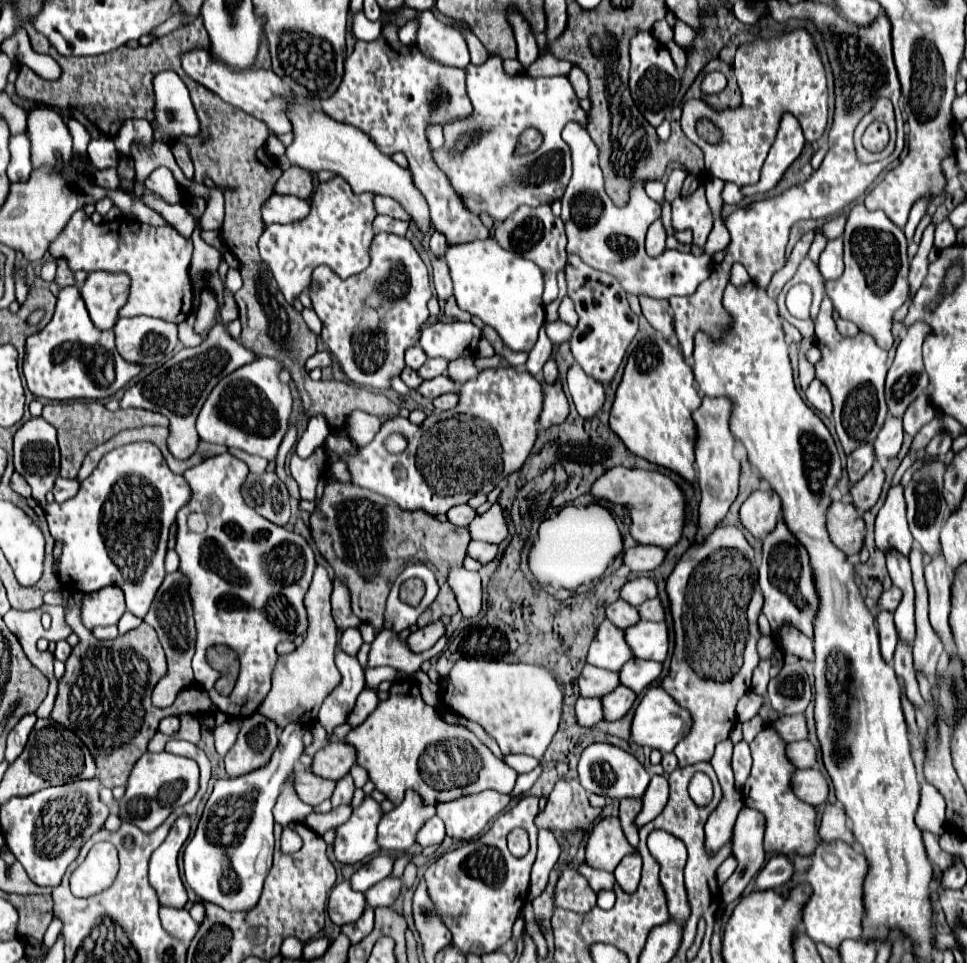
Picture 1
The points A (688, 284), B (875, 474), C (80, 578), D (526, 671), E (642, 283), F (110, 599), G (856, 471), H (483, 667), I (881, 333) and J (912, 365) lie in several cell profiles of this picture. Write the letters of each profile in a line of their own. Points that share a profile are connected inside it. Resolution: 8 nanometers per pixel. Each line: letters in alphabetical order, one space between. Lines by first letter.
A E
B
C
D H
F
G
I
J

